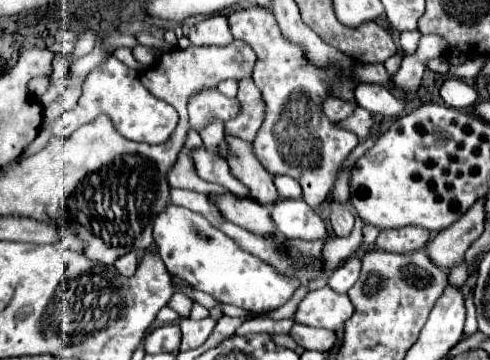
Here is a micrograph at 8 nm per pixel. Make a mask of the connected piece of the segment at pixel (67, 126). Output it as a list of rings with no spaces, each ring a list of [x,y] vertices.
[[[106,58],[100,66],[96,66],[84,86],[82,86],[82,96],[78,100],[78,106],[72,112],[66,112],[64,116],[60,116],[54,124],[54,136],[70,136],[78,126],[94,120],[96,116],[106,114],[114,128],[128,140],[142,140],[148,144],[162,144],[164,140],[168,140],[170,132],[176,128],[178,122],[178,114],[176,110],[158,100],[156,96],[152,96],[138,78],[138,72],[130,70],[128,66],[124,66],[122,62],[118,62],[116,58]]]

